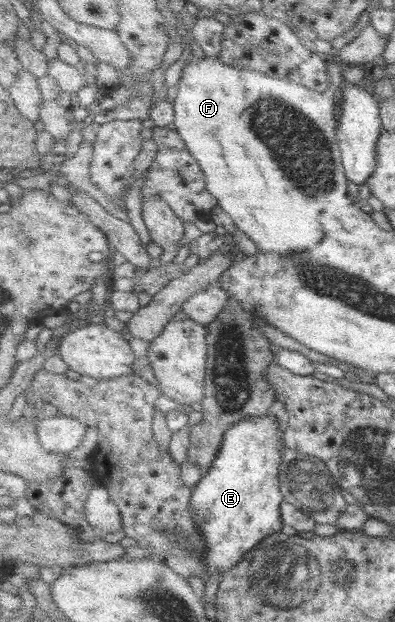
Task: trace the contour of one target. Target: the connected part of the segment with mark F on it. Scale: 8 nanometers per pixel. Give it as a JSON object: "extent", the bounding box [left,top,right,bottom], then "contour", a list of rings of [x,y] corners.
{"extent":[173,56,358,257],"contour":[[[207,56],[202,59],[193,57],[190,61],[186,61],[182,69],[182,75],[173,91],[175,94],[173,103],[176,112],[174,125],[181,139],[187,144],[190,153],[202,166],[206,174],[208,191],[219,201],[220,208],[229,214],[239,230],[243,231],[255,243],[258,251],[277,253],[280,257],[288,257],[295,253],[315,250],[325,240],[326,232],[331,232],[333,228],[337,228],[337,230],[345,228],[345,208],[357,208],[358,199],[352,199],[349,196],[349,190],[347,190],[348,177],[344,169],[341,142],[336,135],[339,128],[337,126],[337,116],[335,116],[338,91],[331,90],[322,93],[287,79],[272,77],[253,69],[237,68],[221,62],[217,57]]]}

